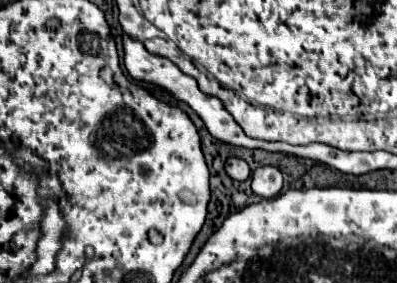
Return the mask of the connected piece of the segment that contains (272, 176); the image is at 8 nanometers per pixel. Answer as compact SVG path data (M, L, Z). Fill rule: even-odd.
M259 167L253 171L251 189L255 195L271 199L281 191L281 187L283 187L283 177L277 167Z

